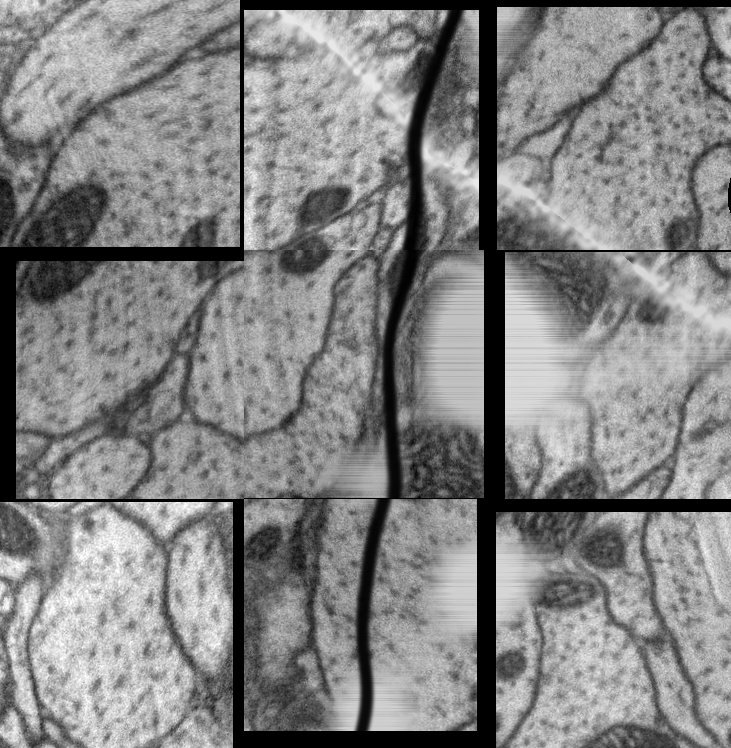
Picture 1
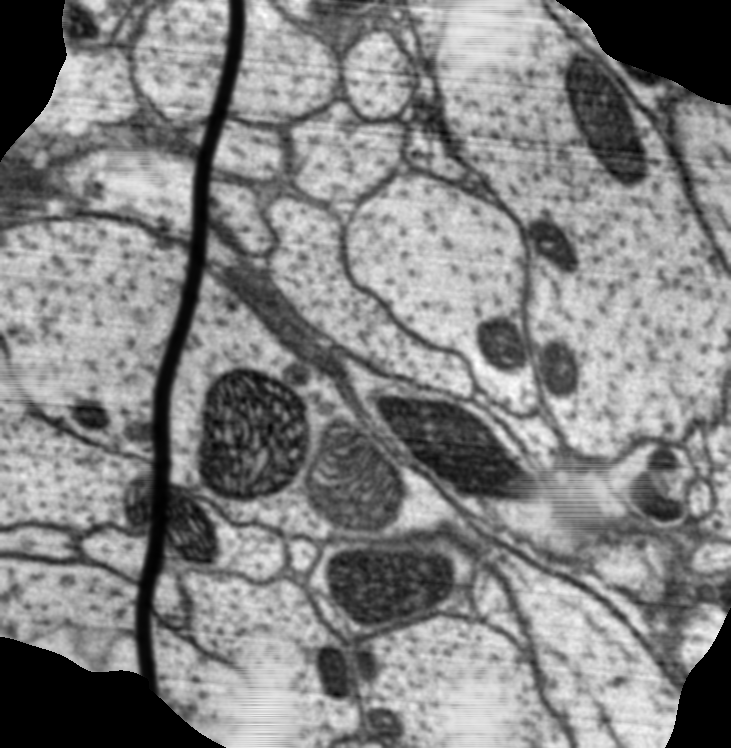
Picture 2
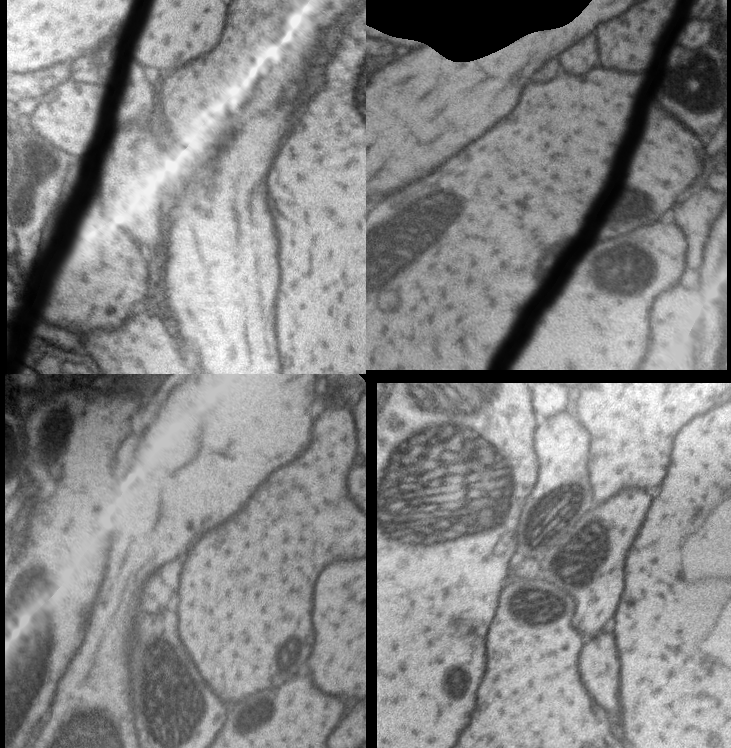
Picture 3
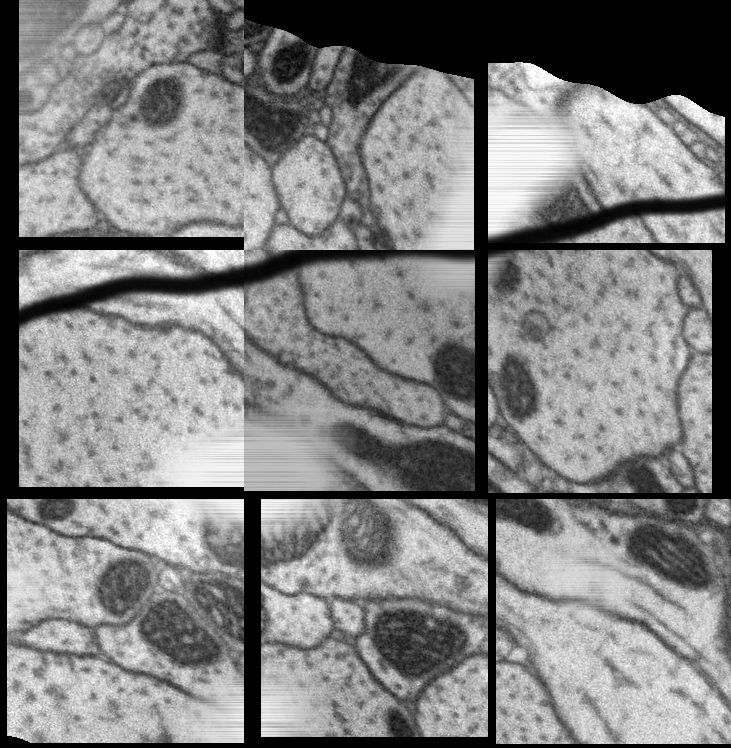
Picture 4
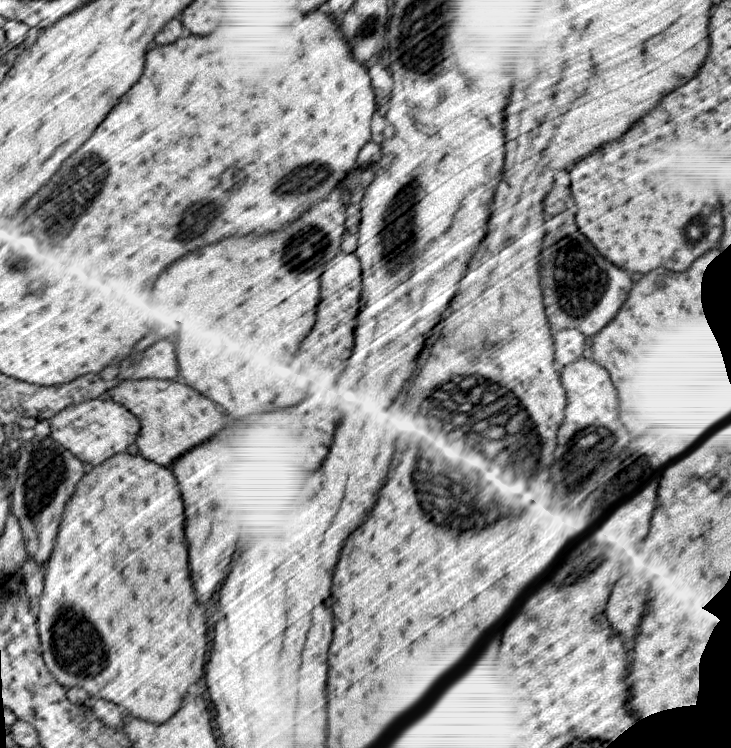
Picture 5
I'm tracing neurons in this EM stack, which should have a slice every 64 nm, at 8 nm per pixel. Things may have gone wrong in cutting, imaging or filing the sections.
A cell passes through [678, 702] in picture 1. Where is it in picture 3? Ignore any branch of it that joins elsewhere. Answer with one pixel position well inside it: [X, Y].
[597, 663]

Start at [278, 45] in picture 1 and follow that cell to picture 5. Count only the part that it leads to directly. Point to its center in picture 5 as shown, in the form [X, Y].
[201, 17]

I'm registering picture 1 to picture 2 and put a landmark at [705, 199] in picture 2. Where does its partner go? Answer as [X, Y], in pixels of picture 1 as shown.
[83, 118]

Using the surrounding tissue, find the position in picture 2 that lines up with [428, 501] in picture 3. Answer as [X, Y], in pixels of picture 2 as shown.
[245, 418]

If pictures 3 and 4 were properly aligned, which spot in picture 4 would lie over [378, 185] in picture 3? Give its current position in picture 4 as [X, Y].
[600, 160]

